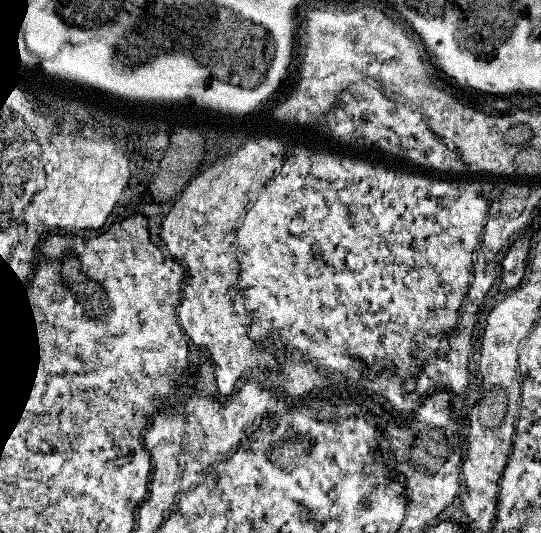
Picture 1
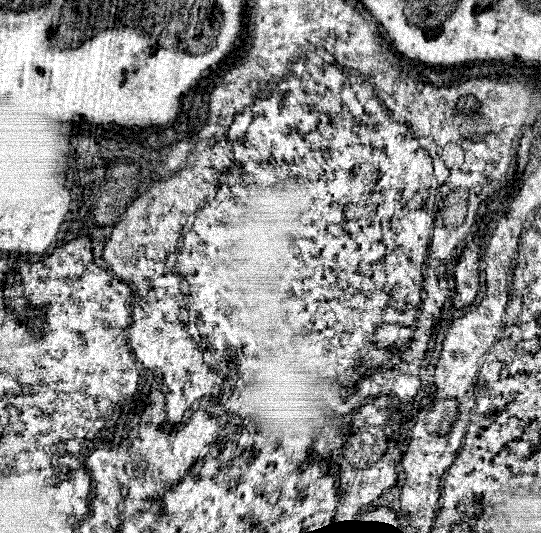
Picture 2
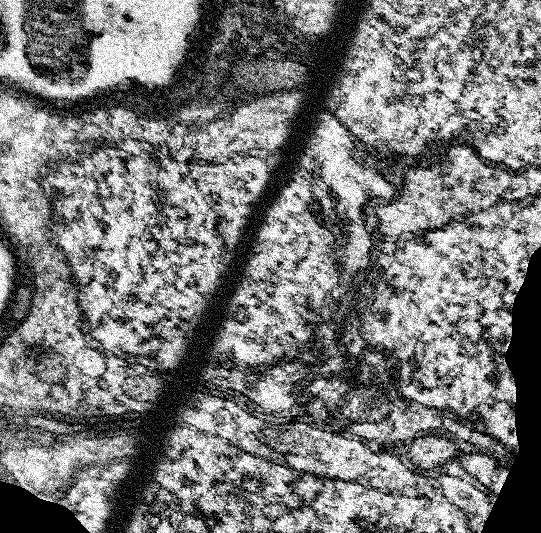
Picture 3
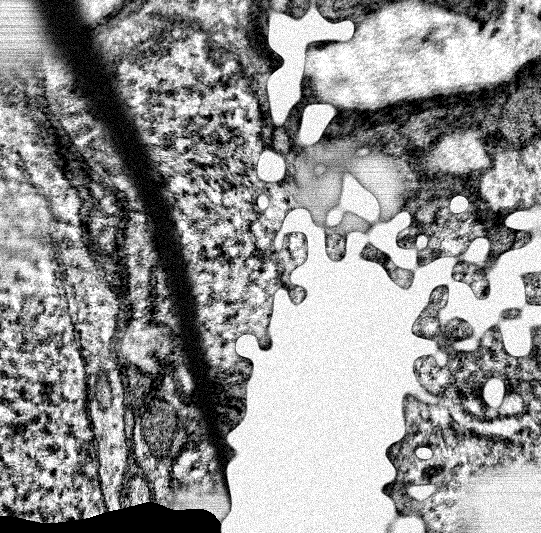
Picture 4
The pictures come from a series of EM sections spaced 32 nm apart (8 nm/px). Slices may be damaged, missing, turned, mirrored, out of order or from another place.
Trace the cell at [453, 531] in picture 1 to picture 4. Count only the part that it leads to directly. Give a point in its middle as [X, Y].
[139, 498]

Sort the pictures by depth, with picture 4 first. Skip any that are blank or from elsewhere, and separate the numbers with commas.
4, 3, 2, 1

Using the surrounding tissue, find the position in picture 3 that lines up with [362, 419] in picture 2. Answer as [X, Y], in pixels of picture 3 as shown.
[333, 386]

